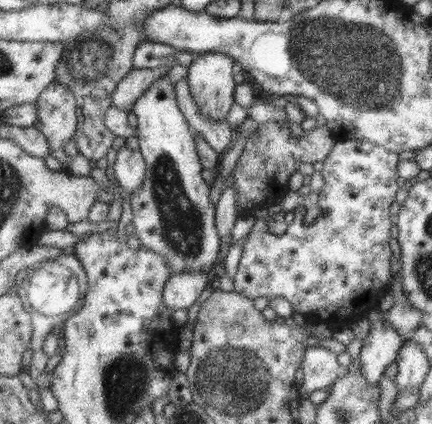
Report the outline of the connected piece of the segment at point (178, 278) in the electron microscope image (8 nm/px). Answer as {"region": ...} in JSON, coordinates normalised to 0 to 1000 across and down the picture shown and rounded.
{"region":[[[431,634],[400,642],[382,663],[375,684],[375,717],[407,733],[435,726],[451,715],[465,686],[488,665],[488,646],[465,637]]]}

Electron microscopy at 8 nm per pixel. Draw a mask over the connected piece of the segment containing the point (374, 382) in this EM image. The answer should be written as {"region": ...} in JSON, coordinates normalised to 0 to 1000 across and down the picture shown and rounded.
{"region":[[[859,733],[845,741],[856,762],[854,785],[838,800],[831,833],[833,882],[854,913],[873,913],[877,892],[896,863],[919,842],[928,802],[898,759],[889,759],[887,738]]]}

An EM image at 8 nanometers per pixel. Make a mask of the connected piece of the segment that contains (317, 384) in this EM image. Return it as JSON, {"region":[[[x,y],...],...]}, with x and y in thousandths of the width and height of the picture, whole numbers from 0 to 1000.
{"region":[[[725,811],[720,818],[708,821],[694,863],[701,875],[701,906],[692,910],[692,934],[697,941],[713,939],[715,927],[729,920],[762,920],[771,901],[803,877],[803,868],[789,868],[780,856],[778,835],[762,830],[757,821],[745,821]]]}

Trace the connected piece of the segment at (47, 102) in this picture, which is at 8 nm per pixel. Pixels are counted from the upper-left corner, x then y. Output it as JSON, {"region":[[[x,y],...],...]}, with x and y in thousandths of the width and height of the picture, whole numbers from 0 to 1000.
{"region":[[[132,193],[118,196],[86,236],[90,250],[90,283],[81,300],[90,300],[118,342],[127,375],[141,382],[146,396],[155,382],[150,340],[174,323],[181,281],[176,274],[176,241],[169,212]]]}

